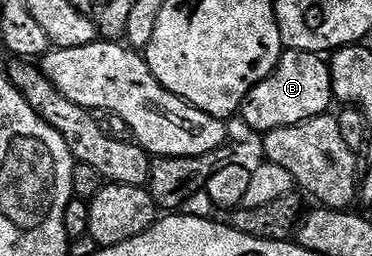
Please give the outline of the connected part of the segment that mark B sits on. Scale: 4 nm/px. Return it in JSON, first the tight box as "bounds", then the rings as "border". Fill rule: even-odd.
{"bounds":[238,49,334,136],"border":[[[285,49],[270,76],[250,88],[238,114],[239,117],[244,117],[244,122],[250,129],[257,130],[257,135],[263,136],[271,130],[290,128],[294,124],[302,124],[327,114],[333,109],[331,106],[334,106],[334,99],[327,61],[314,52]]]}

